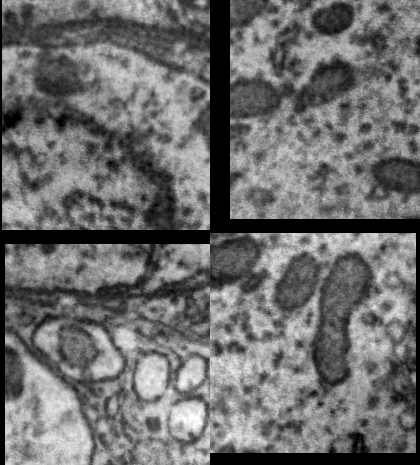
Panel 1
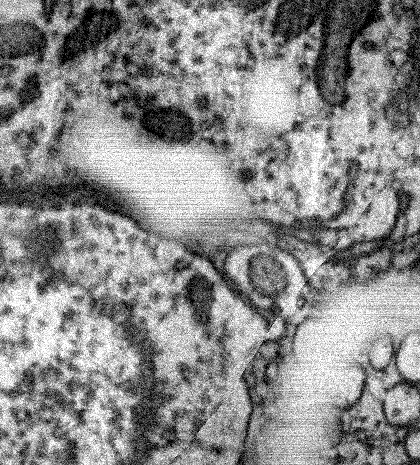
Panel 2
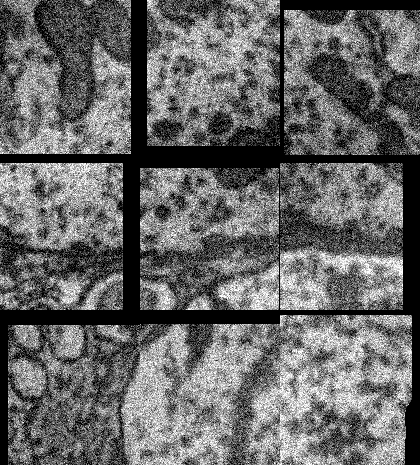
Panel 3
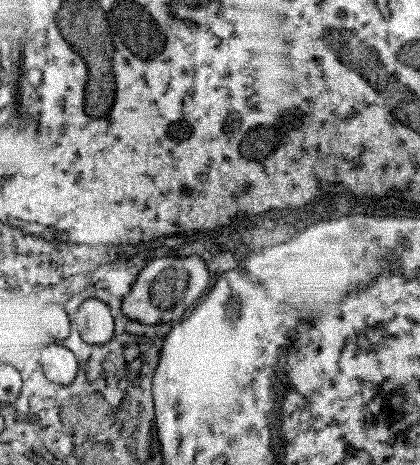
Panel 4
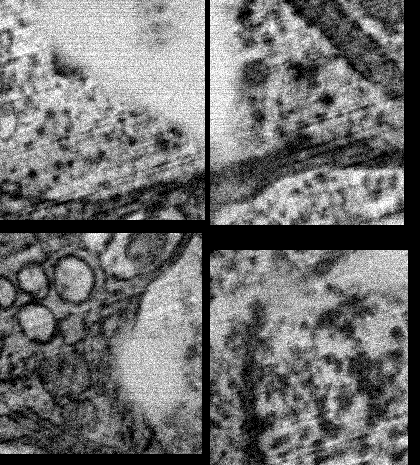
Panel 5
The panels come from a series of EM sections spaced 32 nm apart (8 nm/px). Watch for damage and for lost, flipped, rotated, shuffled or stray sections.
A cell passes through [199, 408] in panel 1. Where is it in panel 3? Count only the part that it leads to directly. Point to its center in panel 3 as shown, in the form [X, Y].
[28, 378]

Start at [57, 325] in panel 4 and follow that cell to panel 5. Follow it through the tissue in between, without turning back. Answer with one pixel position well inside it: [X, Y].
[32, 279]

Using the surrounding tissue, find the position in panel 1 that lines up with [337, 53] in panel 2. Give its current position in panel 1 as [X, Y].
[335, 328]

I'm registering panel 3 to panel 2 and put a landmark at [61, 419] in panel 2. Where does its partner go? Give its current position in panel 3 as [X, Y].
[320, 462]

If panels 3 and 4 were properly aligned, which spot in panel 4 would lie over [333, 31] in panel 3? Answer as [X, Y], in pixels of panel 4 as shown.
[338, 0]

